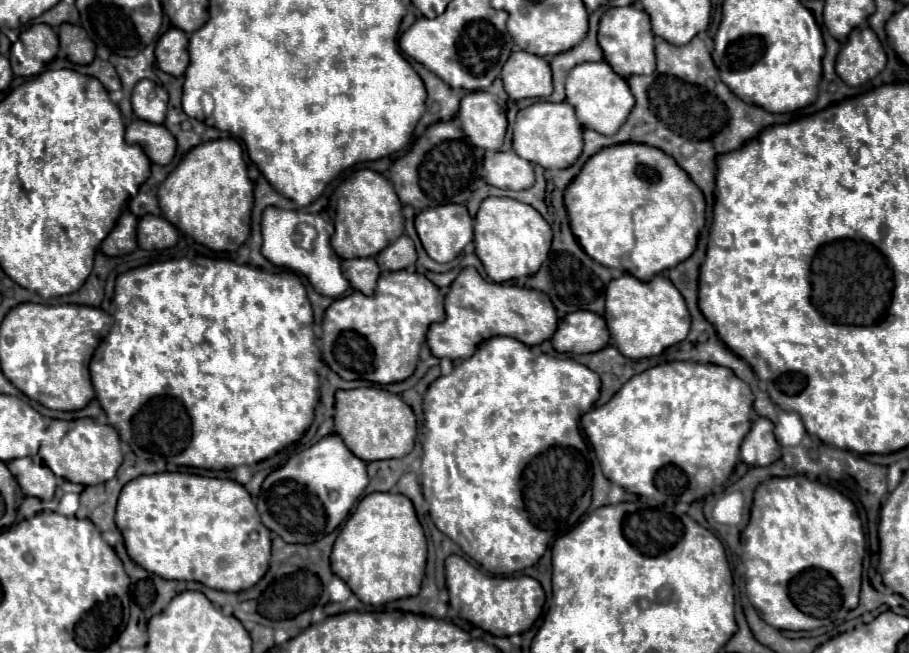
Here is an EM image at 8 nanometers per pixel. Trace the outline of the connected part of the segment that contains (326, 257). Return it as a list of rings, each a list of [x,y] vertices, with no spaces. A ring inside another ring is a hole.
[[[270,206],[270,208],[264,210],[264,216],[262,216],[262,238],[264,238],[262,254],[276,266],[282,266],[282,268],[288,268],[292,272],[304,274],[310,280],[310,284],[316,288],[318,294],[336,298],[336,296],[342,296],[348,290],[348,280],[344,278],[344,274],[340,270],[342,260],[334,254],[334,250],[330,245],[333,233],[333,223],[325,219],[321,214],[308,214],[303,210],[288,210]],[[301,224],[310,225],[317,232],[312,250],[304,250],[304,248],[298,246],[298,242],[300,242],[298,226]]]

